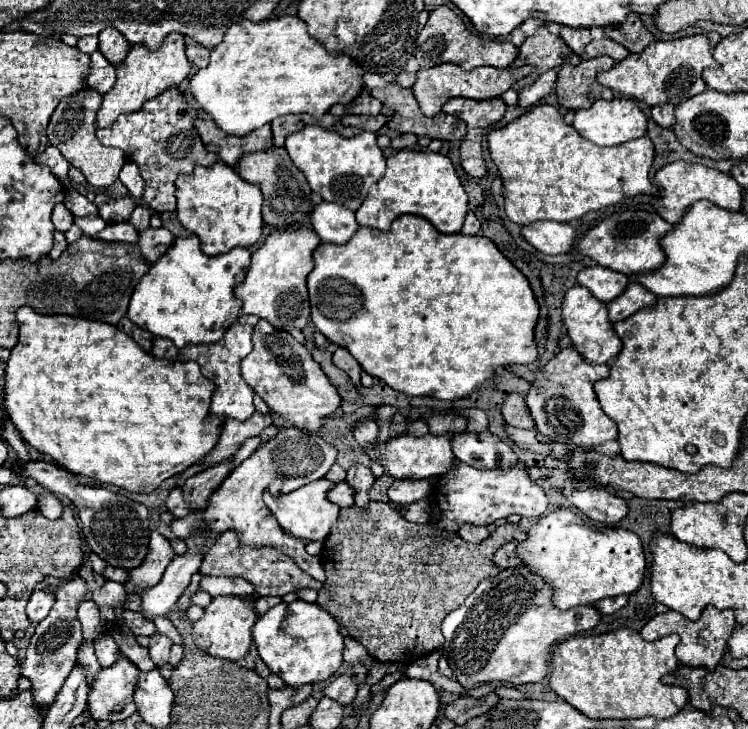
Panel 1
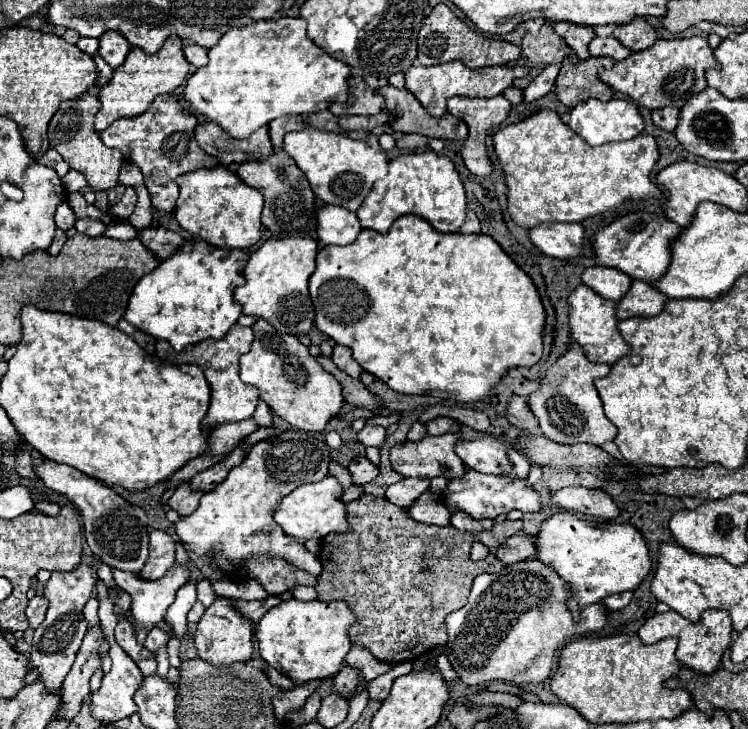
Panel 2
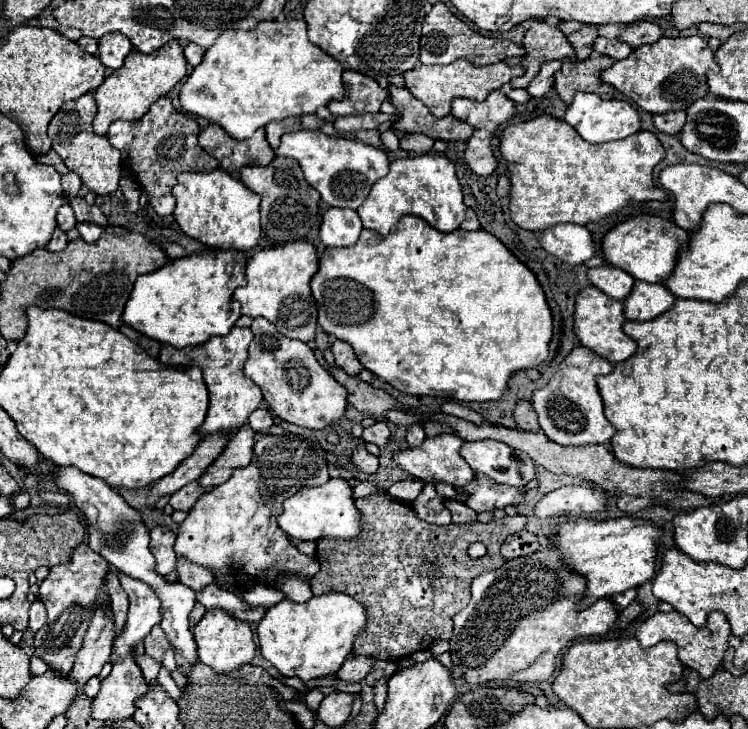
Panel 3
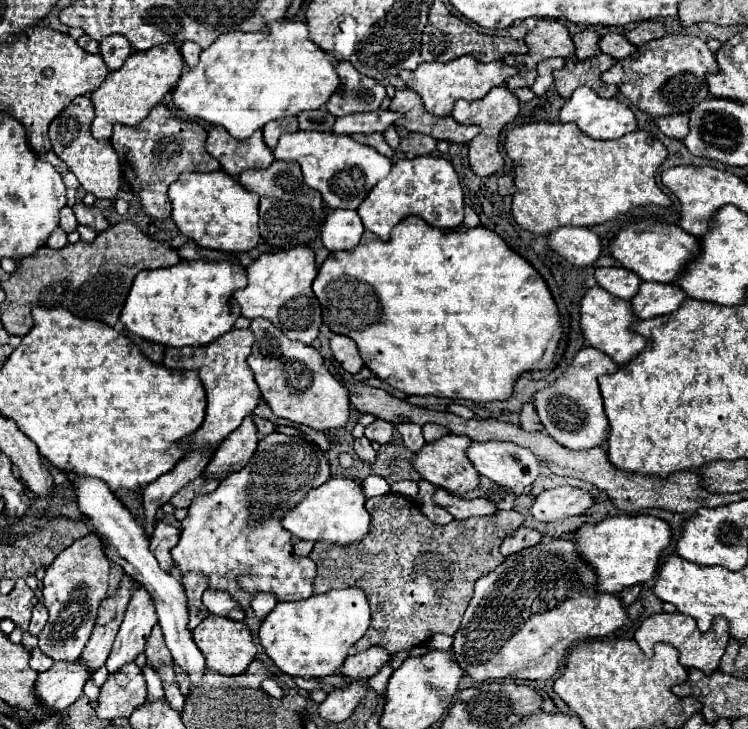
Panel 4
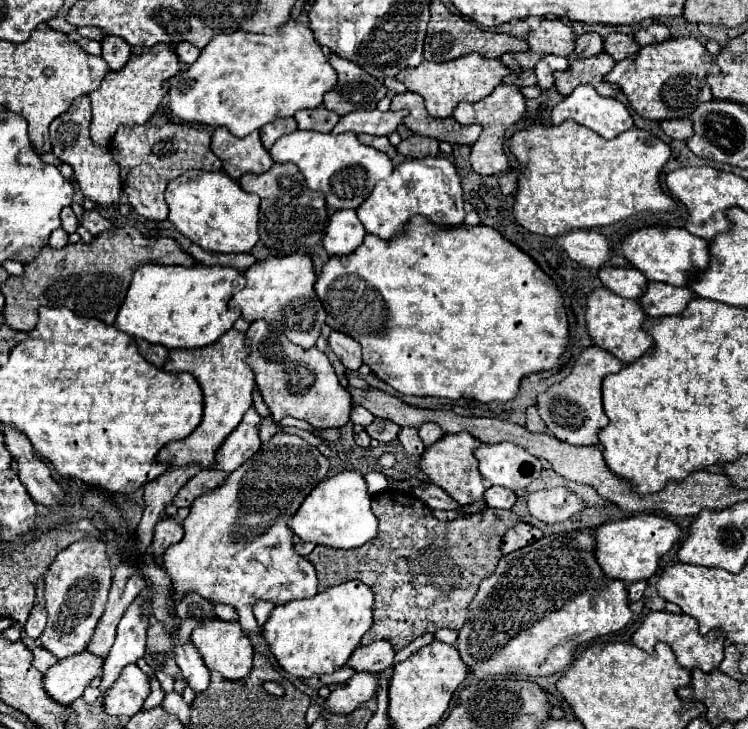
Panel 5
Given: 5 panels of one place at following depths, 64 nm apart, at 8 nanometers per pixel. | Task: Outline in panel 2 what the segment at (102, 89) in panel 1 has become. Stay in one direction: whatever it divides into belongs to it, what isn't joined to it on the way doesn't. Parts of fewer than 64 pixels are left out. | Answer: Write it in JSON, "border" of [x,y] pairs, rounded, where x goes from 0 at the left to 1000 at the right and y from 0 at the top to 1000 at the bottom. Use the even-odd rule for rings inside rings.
{"border":[[[131,74],[126,77],[126,82],[131,88],[131,110],[128,110],[127,118],[134,121],[134,118],[139,118],[139,115],[143,115],[148,110],[152,96]]]}

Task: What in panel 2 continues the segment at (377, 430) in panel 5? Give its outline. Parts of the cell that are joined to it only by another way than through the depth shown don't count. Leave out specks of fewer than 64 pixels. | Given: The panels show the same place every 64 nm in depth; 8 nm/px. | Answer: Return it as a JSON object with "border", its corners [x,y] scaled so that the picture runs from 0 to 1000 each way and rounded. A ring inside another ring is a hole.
{"border":[[[487,584],[479,593],[479,604],[489,612],[511,612],[516,601],[516,587],[513,584]]]}

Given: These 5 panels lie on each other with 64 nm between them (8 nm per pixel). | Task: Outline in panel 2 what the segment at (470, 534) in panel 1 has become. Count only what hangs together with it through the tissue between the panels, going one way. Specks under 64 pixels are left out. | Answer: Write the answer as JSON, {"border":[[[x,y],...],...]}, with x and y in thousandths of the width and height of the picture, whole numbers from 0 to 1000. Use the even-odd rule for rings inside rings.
{"border":[[[620,700],[604,702],[604,722],[610,722],[612,727],[631,727],[631,730],[644,727],[644,719],[639,713],[634,713],[628,705],[623,705]]]}

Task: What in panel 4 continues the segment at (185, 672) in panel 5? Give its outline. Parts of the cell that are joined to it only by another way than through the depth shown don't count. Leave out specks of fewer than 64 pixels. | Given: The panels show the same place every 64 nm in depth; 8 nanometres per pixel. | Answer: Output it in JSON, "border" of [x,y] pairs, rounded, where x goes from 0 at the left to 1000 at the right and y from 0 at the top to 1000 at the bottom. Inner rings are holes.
{"border":[[[96,653],[96,658],[99,658],[102,680],[104,680],[104,697],[112,708],[120,711],[120,716],[126,719],[126,730],[136,735],[139,757],[144,760],[144,765],[160,774],[166,785],[171,785],[174,790],[182,790],[182,796],[187,796],[187,801],[201,812],[209,842],[211,842],[211,856],[219,867],[219,875],[222,875],[225,892],[233,900],[233,908],[249,922],[257,938],[267,938],[273,930],[275,911],[273,911],[273,900],[265,894],[257,878],[257,870],[249,864],[251,837],[249,837],[249,812],[243,801],[238,798],[235,790],[214,782],[211,768],[198,754],[198,738],[193,735],[193,724],[182,719],[176,705],[163,694],[163,689],[147,675],[147,669],[136,658],[104,656],[104,653]]]}

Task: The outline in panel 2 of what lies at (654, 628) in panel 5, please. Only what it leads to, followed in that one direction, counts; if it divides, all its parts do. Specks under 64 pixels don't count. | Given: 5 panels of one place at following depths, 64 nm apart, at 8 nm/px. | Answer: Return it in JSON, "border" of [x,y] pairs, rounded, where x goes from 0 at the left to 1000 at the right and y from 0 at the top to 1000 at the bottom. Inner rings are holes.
{"border":[[[893,837],[888,842],[874,842],[872,848],[866,848],[861,853],[861,859],[853,864],[853,872],[861,883],[877,883],[888,875],[904,875],[906,878],[904,900],[906,900],[909,911],[914,911],[930,922],[939,922],[939,925],[952,925],[960,916],[965,897],[976,886],[976,867],[979,867],[979,850],[976,850],[973,840],[968,840],[968,837],[944,837],[933,856],[925,856],[922,850],[912,848],[906,840]]]}

